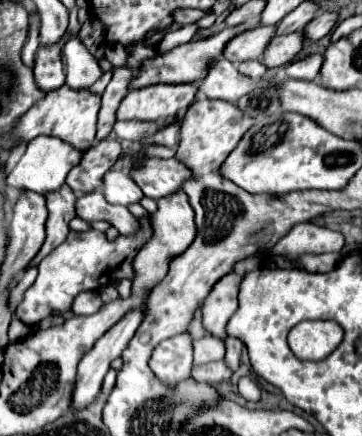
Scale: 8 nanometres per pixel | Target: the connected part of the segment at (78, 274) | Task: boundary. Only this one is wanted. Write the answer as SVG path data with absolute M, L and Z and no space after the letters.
M140 217L140 231L136 235L118 235L116 239L106 239L104 233L88 229L84 233L70 231L68 239L56 247L56 251L48 253L40 265L38 265L38 277L36 281L26 289L24 299L16 307L16 317L24 325L38 325L48 315L60 311L66 313L72 309L72 301L82 291L96 291L100 287L112 285L120 279L134 279L134 267L132 261L136 257L136 251L148 243L152 237L152 223L150 217Z

